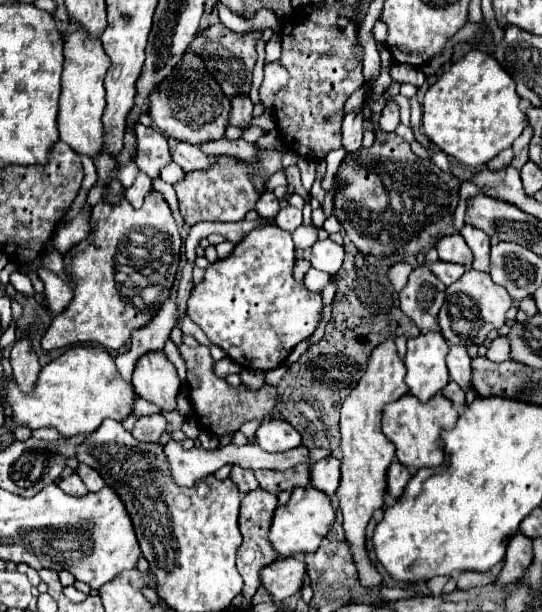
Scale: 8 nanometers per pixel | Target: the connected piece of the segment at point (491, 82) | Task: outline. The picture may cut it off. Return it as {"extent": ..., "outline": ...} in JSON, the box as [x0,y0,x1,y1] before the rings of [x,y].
{"extent":[422,49,524,167],"outline":[[[480,49],[452,63],[426,91],[422,105],[422,127],[428,139],[468,167],[486,165],[502,149],[512,147],[524,131],[524,117],[514,79]]]}

